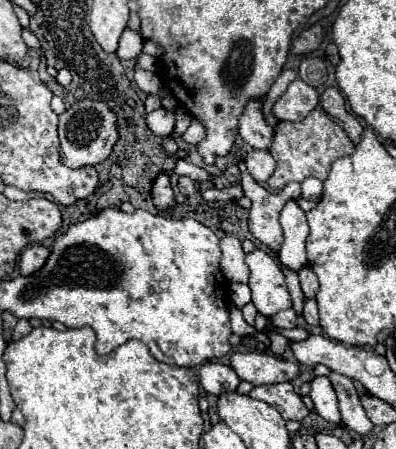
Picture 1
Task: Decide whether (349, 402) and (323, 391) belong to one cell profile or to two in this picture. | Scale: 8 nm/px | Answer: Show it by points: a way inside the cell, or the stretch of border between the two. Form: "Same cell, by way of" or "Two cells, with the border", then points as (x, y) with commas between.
Two cells, with the border (329, 377), (329, 380), (331, 381), (331, 384), (333, 385), (333, 388), (335, 389), (338, 398), (338, 407), (340, 410), (340, 415), (344, 426)

